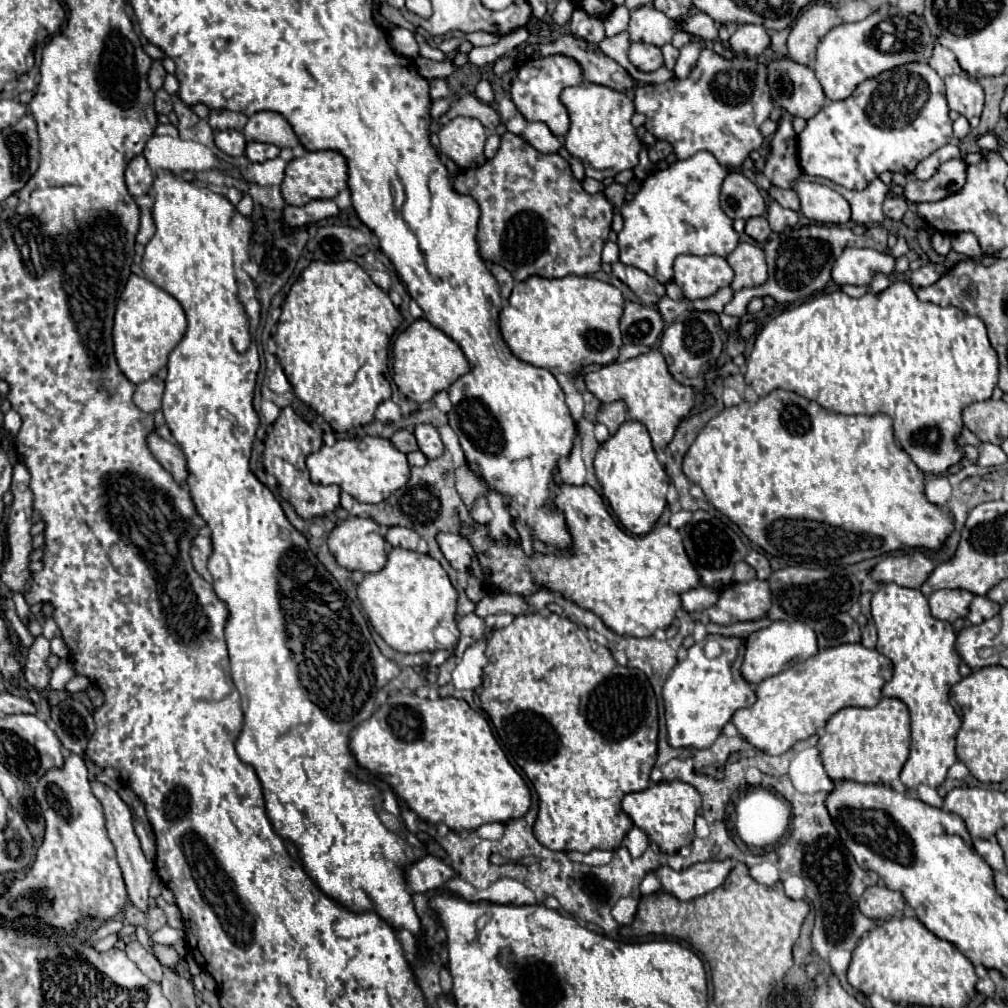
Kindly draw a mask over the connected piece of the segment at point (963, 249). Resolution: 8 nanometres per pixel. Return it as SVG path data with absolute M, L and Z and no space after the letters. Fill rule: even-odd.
M955 233L951 235L951 243L953 243L953 249L957 253L963 253L967 257L981 257L983 251L979 247L979 243L975 241L975 235L973 233Z

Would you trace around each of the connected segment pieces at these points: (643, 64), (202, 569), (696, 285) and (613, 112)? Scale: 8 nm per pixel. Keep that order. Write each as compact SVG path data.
M631 43L629 61L643 73L649 73L649 71L663 67L661 49L655 45L647 45L647 43Z
M195 537L193 541L193 547L191 547L191 559L193 559L193 565L195 565L195 571L205 579L205 581L213 581L211 579L211 573L207 571L207 561L209 561L209 555L213 553L213 545L211 545L211 539L209 537Z
M679 255L675 259L673 281L683 289L685 299L693 301L709 297L721 287L731 285L733 269L723 257L717 255Z
M581 83L577 87L567 87L561 93L561 103L565 105L571 119L571 127L565 137L565 149L573 157L579 157L583 163L589 163L599 171L611 169L619 173L637 165L641 141L637 139L635 127L631 125L635 107L625 93L619 93L605 85Z

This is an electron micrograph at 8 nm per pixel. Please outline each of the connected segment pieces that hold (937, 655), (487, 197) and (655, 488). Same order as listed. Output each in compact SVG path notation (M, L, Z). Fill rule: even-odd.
M895 583L879 585L879 591L871 599L871 615L873 615L873 621L879 631L877 651L881 655L889 657L893 663L893 679L889 683L885 683L883 695L901 699L909 707L909 713L911 713L911 755L909 755L907 763L903 765L899 779L907 789L917 789L921 783L937 789L945 781L949 767L957 761L955 735L961 727L961 719L957 717L955 709L949 705L949 689L951 689L951 685L961 681L961 675L959 675L961 657L957 655L957 651L953 647L955 631L953 631L951 623L931 617L927 597L919 589L905 589Z
M507 131L495 157L483 167L459 171L453 187L479 203L479 255L503 265L517 281L531 275L549 279L593 275L601 269L601 249L611 231L613 205L603 193L585 193L561 155L539 153L523 137Z
M625 421L619 431L599 447L595 457L595 475L601 481L603 495L621 525L633 535L649 533L667 505L665 495L669 489L669 475L657 461L645 425L639 421Z

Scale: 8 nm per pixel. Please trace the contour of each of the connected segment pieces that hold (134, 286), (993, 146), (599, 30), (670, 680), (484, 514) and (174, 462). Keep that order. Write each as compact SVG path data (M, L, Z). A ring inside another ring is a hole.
M131 275L117 301L113 325L115 357L125 377L133 383L143 383L157 375L157 371L167 365L169 353L183 339L185 331L187 319L181 303L161 287L153 285L149 279Z
M987 133L987 135L981 135L979 139L977 139L977 145L983 149L987 149L987 151L995 151L995 153L999 153L999 143L997 143L997 137L993 135L993 133Z
M575 9L573 13L573 19L571 19L571 33L575 37L581 37L589 43L599 43L605 39L605 27L603 27L603 21L601 19L595 19L587 13L583 13L581 9Z
M709 635L707 639L709 640L706 644L705 641L695 643L687 651L687 659L673 667L663 685L665 719L671 747L693 747L693 749L711 747L713 741L719 737L723 725L731 721L733 713L737 709L755 703L755 691L741 677L739 671L741 667L737 665L743 655L743 641L723 635ZM720 649L723 649L723 655L719 655ZM705 655L715 659L707 659Z
M477 497L475 505L471 509L471 517L475 523L489 523L493 519L493 511L489 507L489 499L487 497Z
M151 433L149 449L155 455L155 459L163 465L163 469L169 471L179 485L185 485L189 471L187 471L187 459L185 459L185 453L181 451L181 447L161 439L157 433Z

